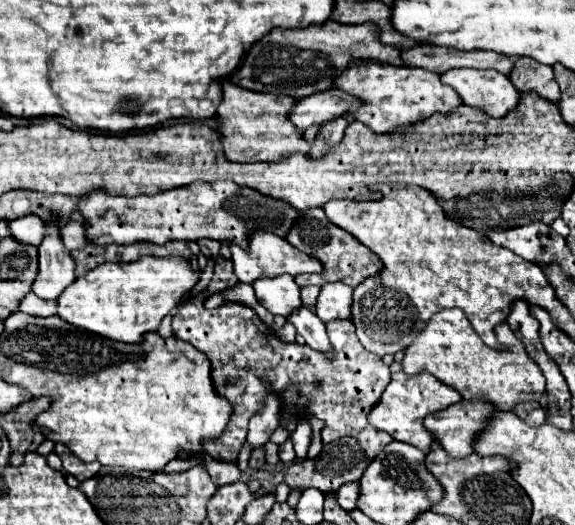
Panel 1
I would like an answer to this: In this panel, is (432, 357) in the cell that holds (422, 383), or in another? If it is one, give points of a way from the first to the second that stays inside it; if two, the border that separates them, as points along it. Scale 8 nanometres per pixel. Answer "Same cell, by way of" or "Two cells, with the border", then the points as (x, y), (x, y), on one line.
Two cells, with the border (402, 371), (409, 375), (430, 373), (442, 384), (458, 390), (462, 395), (462, 399)

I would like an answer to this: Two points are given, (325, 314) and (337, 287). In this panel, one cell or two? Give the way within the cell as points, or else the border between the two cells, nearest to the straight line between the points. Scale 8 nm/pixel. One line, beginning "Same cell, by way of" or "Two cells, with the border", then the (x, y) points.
Same cell, by way of (337, 306)

